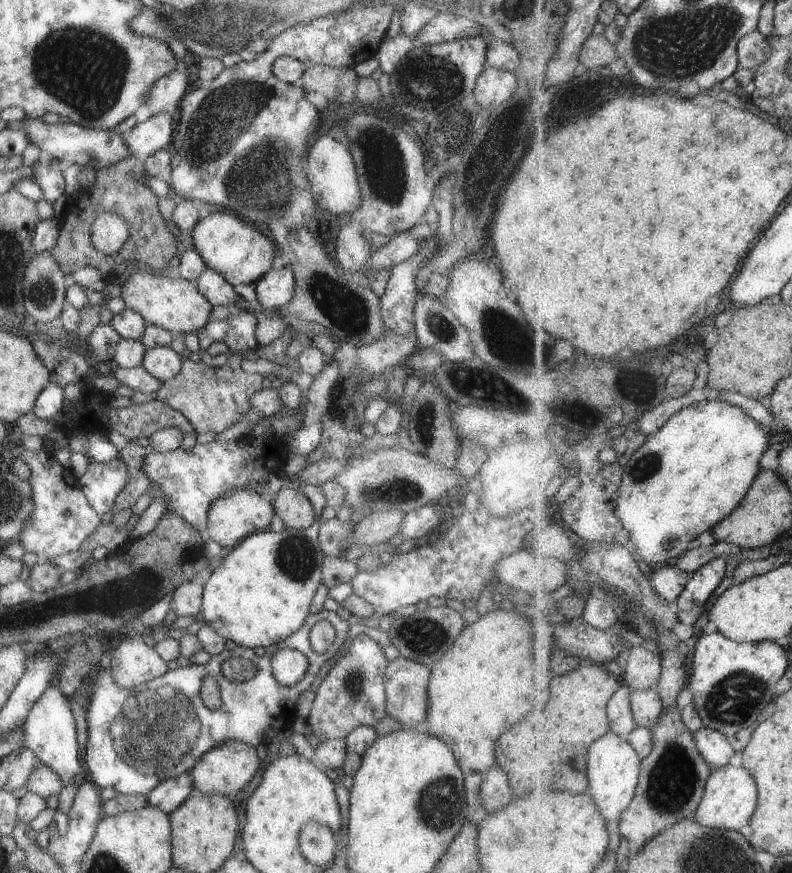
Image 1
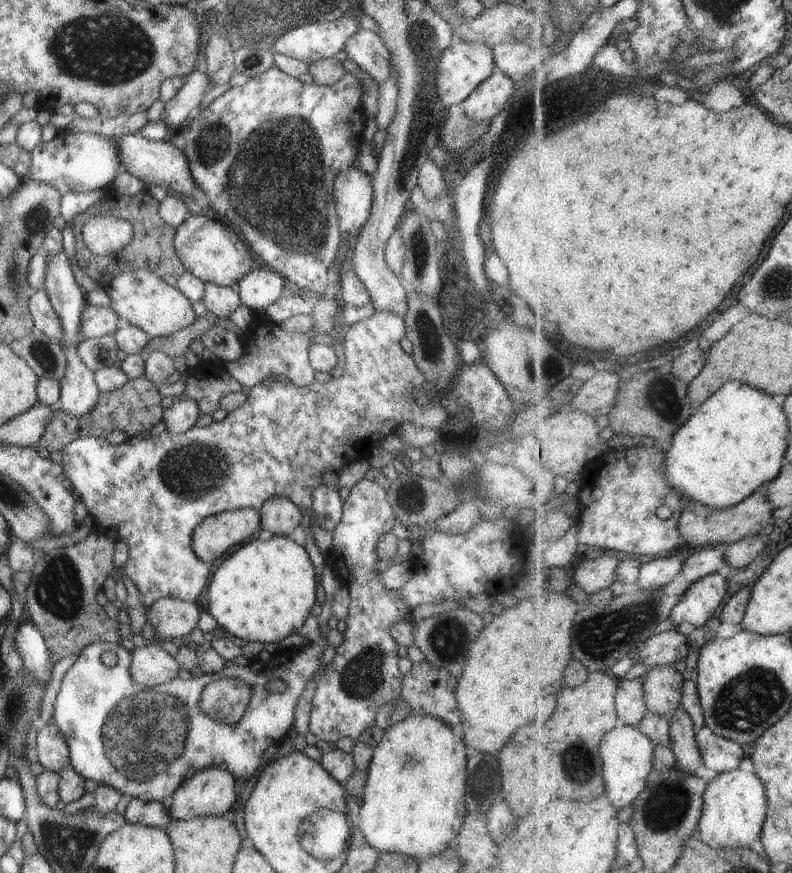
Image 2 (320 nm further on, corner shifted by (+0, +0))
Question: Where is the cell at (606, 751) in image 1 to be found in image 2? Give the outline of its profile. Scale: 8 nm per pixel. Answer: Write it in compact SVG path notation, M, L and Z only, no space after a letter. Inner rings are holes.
M621 724L609 732L601 740L601 756L603 756L603 778L606 784L605 795L618 810L633 805L639 794L650 782L650 776L656 770L654 762L655 744L645 736L639 725Z

